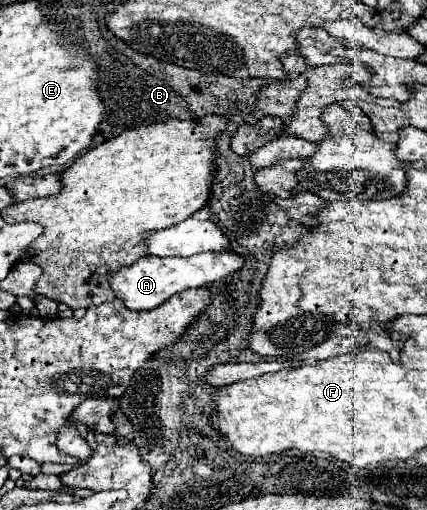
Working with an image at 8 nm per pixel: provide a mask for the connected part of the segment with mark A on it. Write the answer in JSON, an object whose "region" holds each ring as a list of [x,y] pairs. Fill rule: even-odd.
{"region":[[[233,251],[229,253],[199,253],[193,257],[143,257],[141,261],[135,261],[135,265],[125,267],[117,271],[111,277],[111,287],[117,293],[119,299],[123,299],[125,307],[135,311],[155,309],[157,305],[165,303],[173,295],[193,289],[193,287],[205,287],[213,281],[219,281],[223,277],[229,277],[245,267],[245,259]]]}

